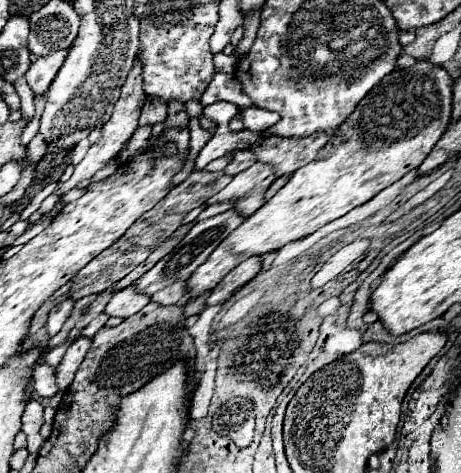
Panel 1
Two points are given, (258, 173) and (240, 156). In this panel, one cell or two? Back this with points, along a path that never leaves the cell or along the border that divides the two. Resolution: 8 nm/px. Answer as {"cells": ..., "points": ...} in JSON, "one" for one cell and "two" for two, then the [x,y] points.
{"cells":"two","points":[[233,176],[236,176],[237,174],[240,174],[241,172],[248,170],[249,168],[251,168],[253,164],[255,164],[255,162],[258,162]]}

